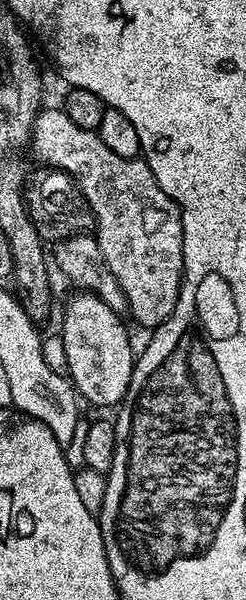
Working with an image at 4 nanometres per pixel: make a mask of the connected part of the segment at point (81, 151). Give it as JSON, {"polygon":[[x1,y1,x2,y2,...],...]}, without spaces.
{"polygon":[[62,109,40,110,31,130,30,154,40,159,47,169,63,171,72,175,81,189,85,201,89,201,95,215,94,234,97,236,105,263,116,277,121,292,127,298,126,310,146,329,160,327,173,313,177,305,179,287,183,283,183,226,179,207,157,185,157,177,149,169,142,157,126,159,117,157,113,149,101,141,95,131,86,131,75,125]]}

